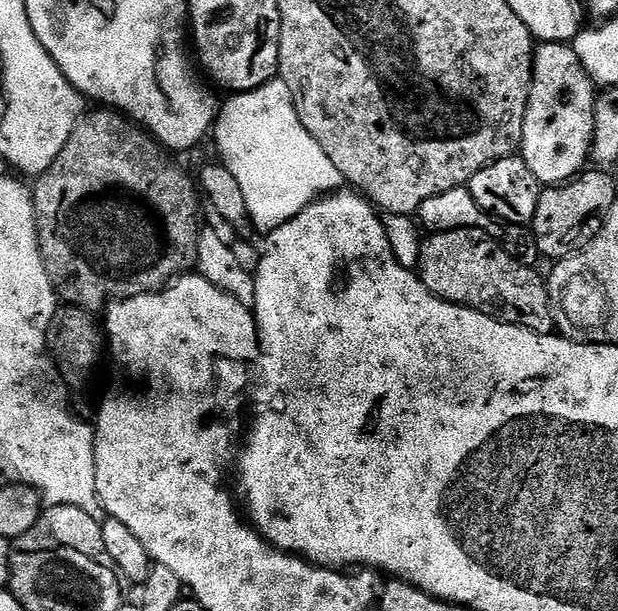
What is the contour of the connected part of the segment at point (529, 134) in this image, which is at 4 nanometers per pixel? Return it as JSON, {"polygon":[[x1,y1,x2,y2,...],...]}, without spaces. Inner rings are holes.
{"polygon":[[541,42,536,45,533,84,529,87,519,155,542,186,563,184,590,163,595,103,593,88,595,81,587,74,583,62,579,62,579,54,575,54,568,43]]}

